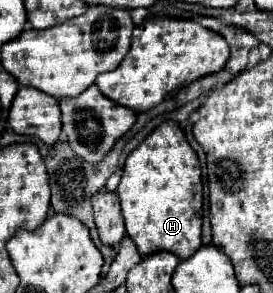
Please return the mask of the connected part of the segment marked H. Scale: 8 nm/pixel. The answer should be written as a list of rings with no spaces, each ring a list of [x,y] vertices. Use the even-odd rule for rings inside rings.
[[[164,120],[160,126],[156,126],[142,144],[128,154],[124,168],[122,168],[122,180],[116,190],[120,204],[122,204],[122,216],[126,224],[128,236],[138,246],[140,254],[152,254],[152,250],[170,250],[178,258],[188,258],[198,250],[202,244],[200,240],[200,228],[202,228],[202,172],[198,166],[198,156],[192,150],[192,146],[186,142],[182,128],[174,120]]]

